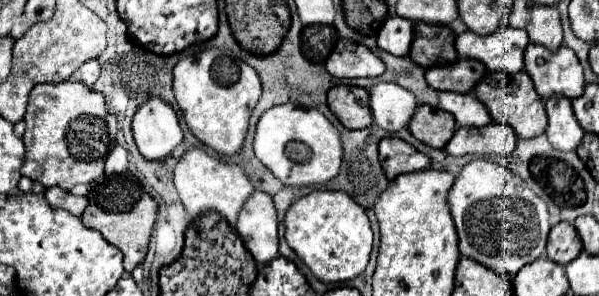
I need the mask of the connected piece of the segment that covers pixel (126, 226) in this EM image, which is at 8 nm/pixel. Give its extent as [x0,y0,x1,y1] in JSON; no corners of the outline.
[81,175,157,273]

